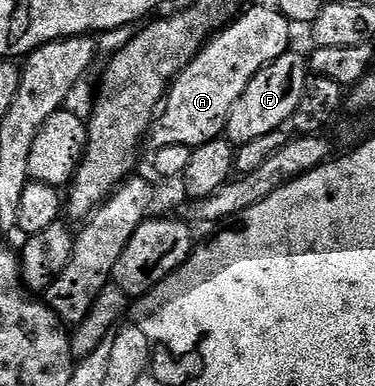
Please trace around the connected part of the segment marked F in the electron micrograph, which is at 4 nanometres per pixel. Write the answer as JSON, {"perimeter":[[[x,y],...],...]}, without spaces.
{"perimeter":[[[290,49],[283,57],[265,66],[251,85],[243,89],[243,97],[235,101],[229,120],[225,122],[224,134],[234,148],[247,145],[247,141],[256,141],[272,131],[280,131],[292,120],[295,108],[299,106],[299,97],[303,97],[303,85],[311,74],[306,56],[296,55],[295,51]]]}

